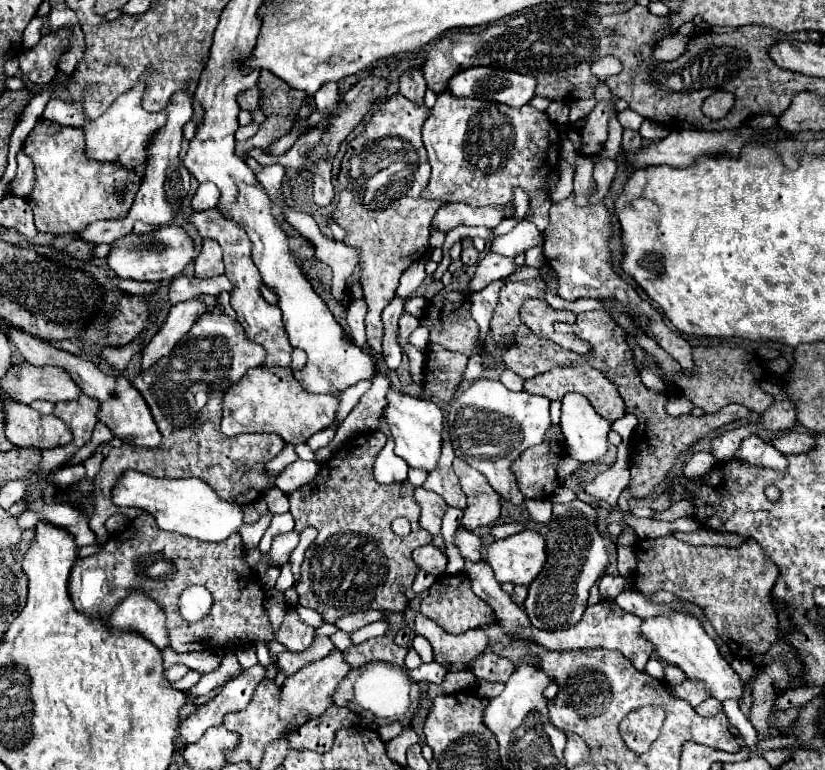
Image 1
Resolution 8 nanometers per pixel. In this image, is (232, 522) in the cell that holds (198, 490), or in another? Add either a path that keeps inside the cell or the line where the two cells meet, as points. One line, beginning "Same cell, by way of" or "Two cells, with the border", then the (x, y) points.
Same cell, by way of (216, 507)

